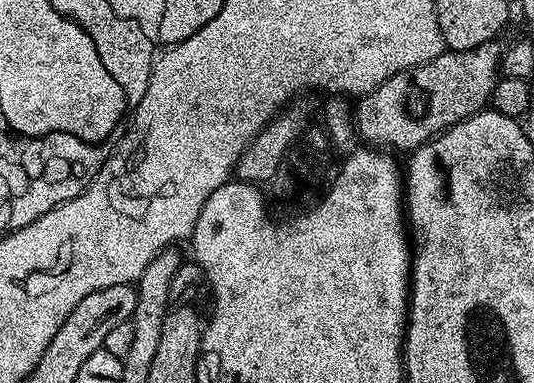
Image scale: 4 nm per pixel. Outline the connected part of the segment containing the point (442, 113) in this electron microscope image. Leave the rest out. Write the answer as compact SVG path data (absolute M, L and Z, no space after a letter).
M497 40L484 43L480 47L472 47L468 51L451 49L442 52L439 57L433 57L428 63L408 67L396 75L392 75L380 87L370 93L364 93L357 98L353 110L354 126L357 136L370 147L381 147L386 151L406 149L413 151L419 145L424 145L437 137L446 129L451 129L456 123L482 112L490 104L490 96L496 87L500 76L503 46Z

